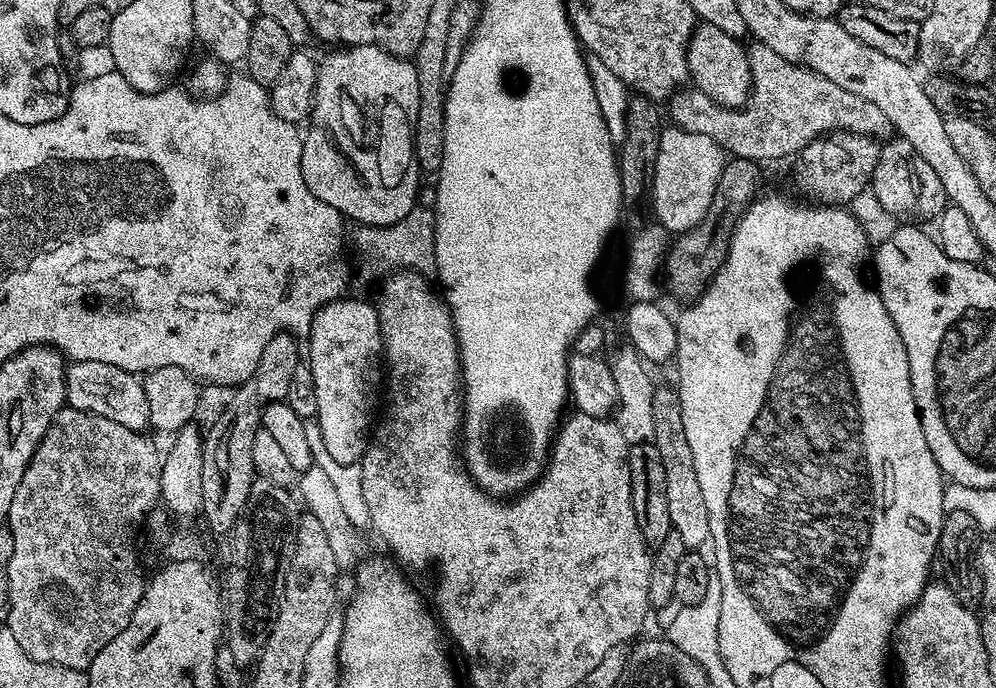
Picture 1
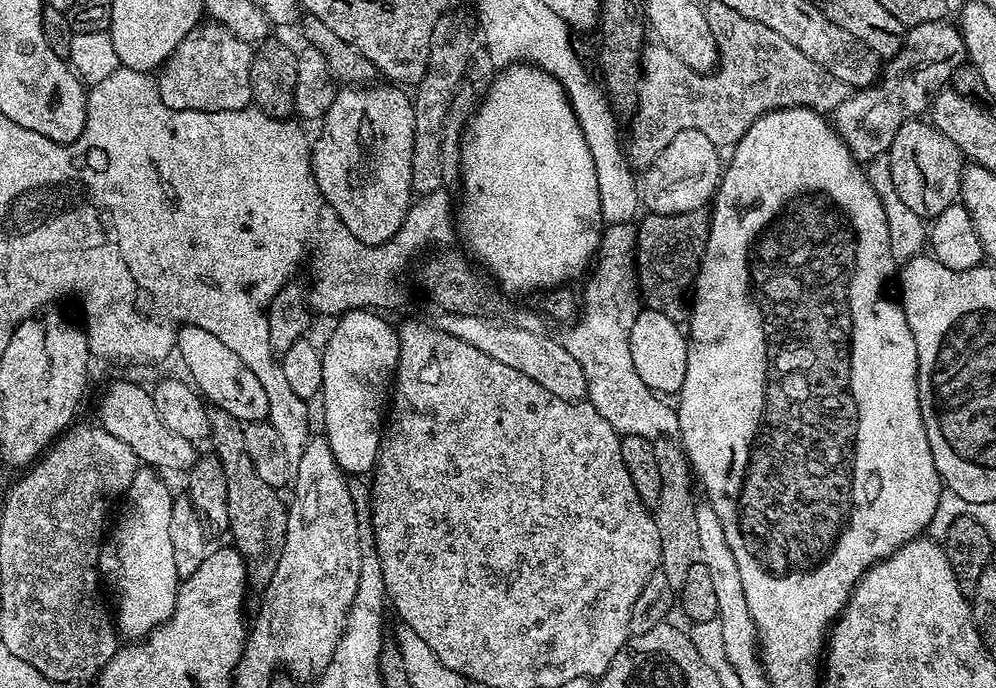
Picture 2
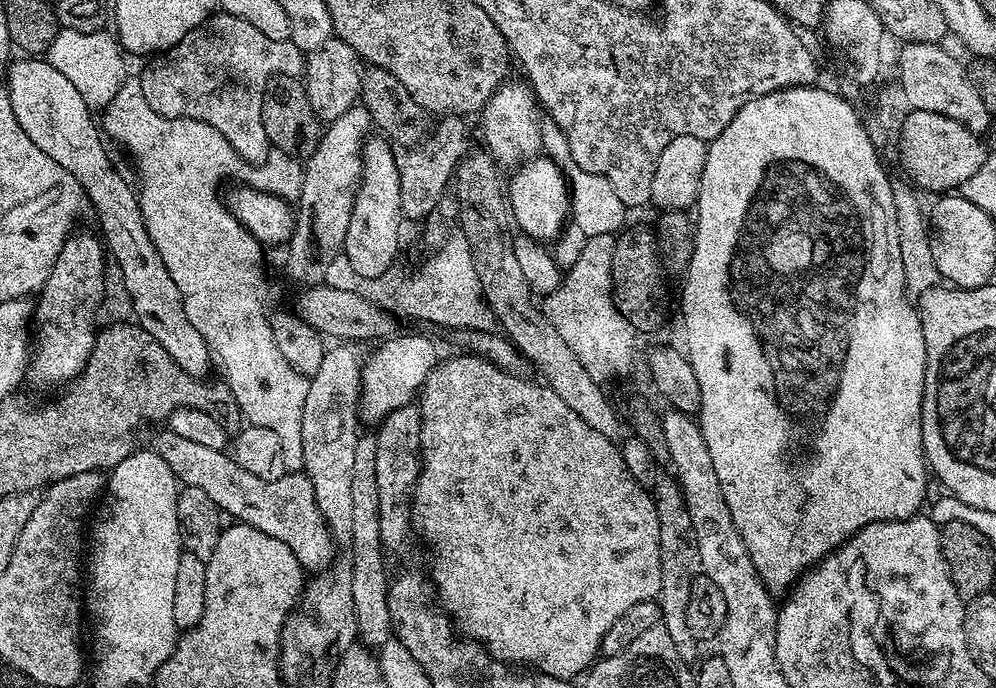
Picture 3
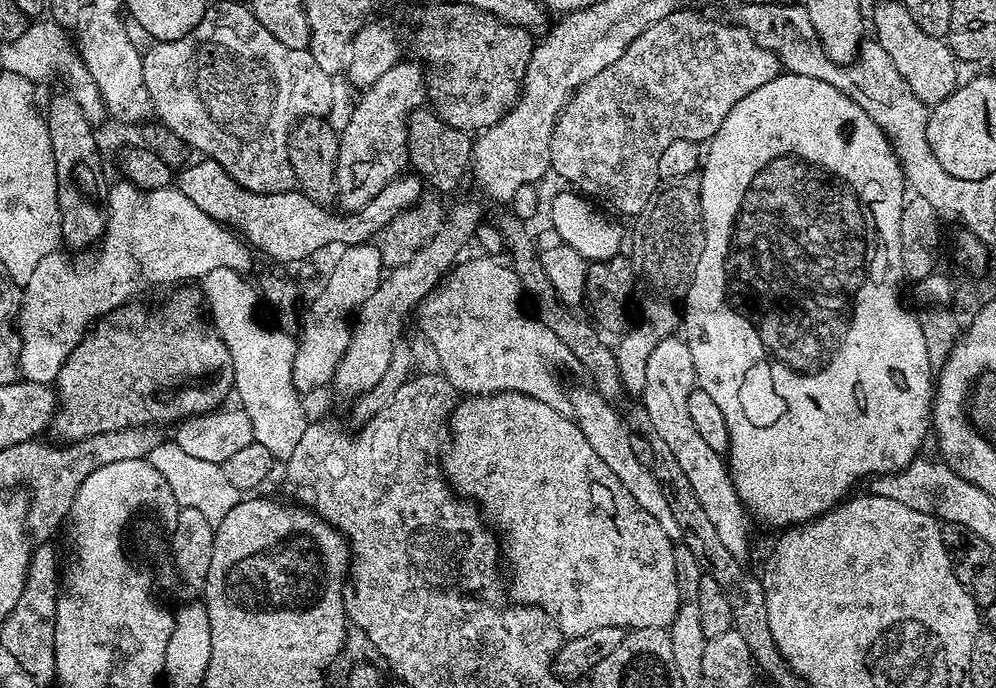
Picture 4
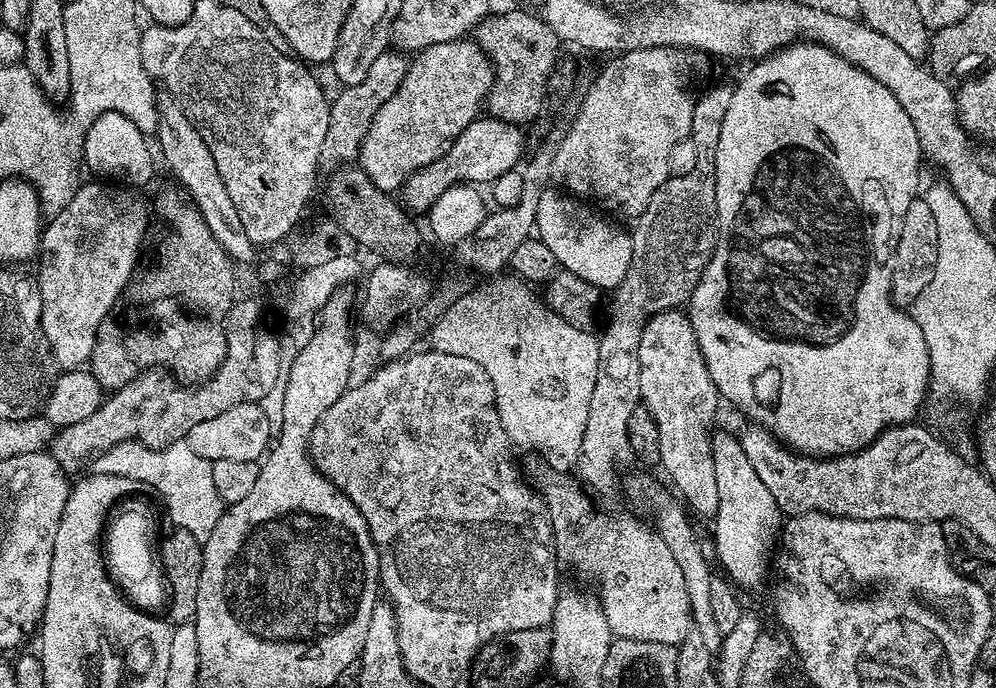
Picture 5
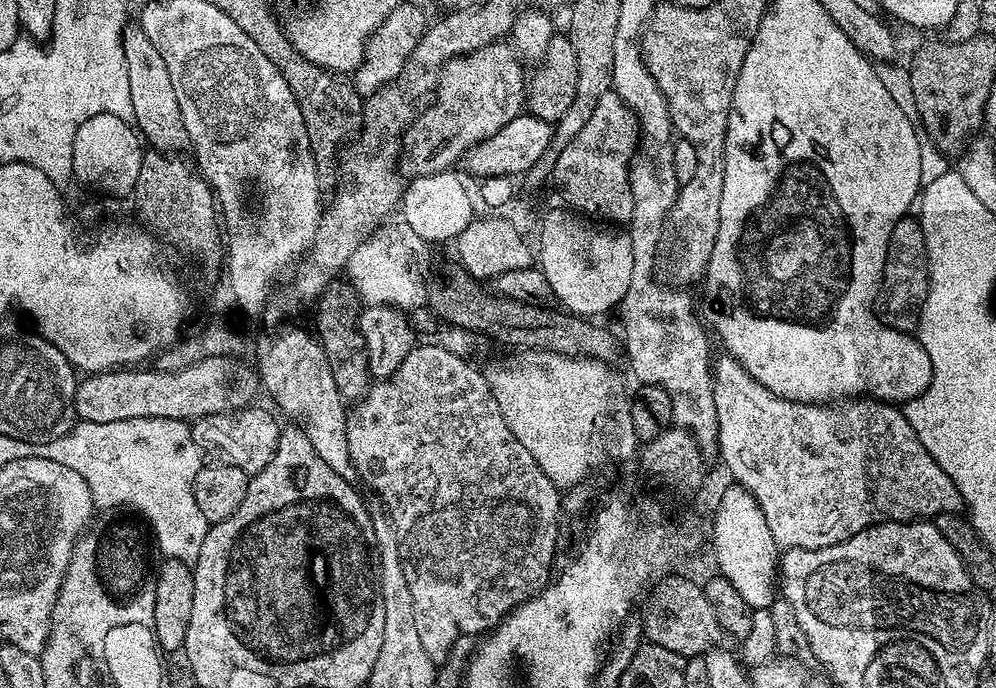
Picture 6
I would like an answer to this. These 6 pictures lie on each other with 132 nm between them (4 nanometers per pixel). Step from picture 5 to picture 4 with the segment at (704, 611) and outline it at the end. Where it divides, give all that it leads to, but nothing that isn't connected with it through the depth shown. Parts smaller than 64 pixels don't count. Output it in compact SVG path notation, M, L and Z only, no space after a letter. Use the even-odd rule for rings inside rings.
M591 386L576 388L573 392L571 389L570 404L571 400L571 417L582 430L586 442L590 442L594 454L598 454L598 458L602 458L602 462L606 462L606 467L617 476L618 482L622 482L622 486L626 486L626 494L630 494L630 498L634 498L634 502L638 502L638 506L642 506L642 510L646 510L646 514L655 518L658 521L658 526L662 526L662 530L666 530L668 536L679 537L678 522L674 522L674 518L670 514L670 505L667 504L662 489L658 487L654 474L649 470L649 467L639 463L633 451L630 450L630 440L633 433L628 427L625 417L621 413L619 416L612 409L615 407Z

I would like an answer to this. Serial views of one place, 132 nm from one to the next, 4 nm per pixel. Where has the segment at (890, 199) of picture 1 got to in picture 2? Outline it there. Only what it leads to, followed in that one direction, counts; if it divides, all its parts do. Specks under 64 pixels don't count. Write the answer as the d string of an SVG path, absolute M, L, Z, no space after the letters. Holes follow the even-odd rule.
M924 118L907 120L898 126L894 142L888 147L886 155L890 158L890 172L894 174L894 187L902 197L902 202L914 210L914 214L934 218L946 210L946 206L960 199L960 181L964 178L966 160L931 122Z

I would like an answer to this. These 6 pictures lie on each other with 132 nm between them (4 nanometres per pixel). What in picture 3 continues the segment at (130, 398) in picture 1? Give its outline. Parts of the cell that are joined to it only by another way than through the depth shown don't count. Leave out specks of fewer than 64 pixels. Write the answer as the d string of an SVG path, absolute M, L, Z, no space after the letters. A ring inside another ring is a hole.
M171 430L163 431L156 436L154 450L164 459L164 468L172 471L169 473L181 485L206 490L221 513L228 515L229 512L233 521L249 524L262 530L262 534L278 538L278 542L286 542L286 546L296 551L304 569L320 570L325 567L323 564L332 556L334 537L322 518L322 510L318 510L314 486L303 471L289 470L277 480L254 478L254 474L242 470L242 466L238 466L227 451L210 450L210 446L190 442Z

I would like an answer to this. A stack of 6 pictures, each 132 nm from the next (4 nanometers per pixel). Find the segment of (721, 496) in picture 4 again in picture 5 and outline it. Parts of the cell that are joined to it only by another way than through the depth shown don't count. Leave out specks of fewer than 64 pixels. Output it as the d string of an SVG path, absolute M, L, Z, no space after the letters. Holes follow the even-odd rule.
M683 311L660 312L648 319L642 330L642 342L638 342L638 366L643 407L648 408L658 422L658 438L662 442L659 467L668 471L669 478L676 483L679 499L693 513L715 517L718 481L714 474L710 433L722 397L702 358L694 326Z

